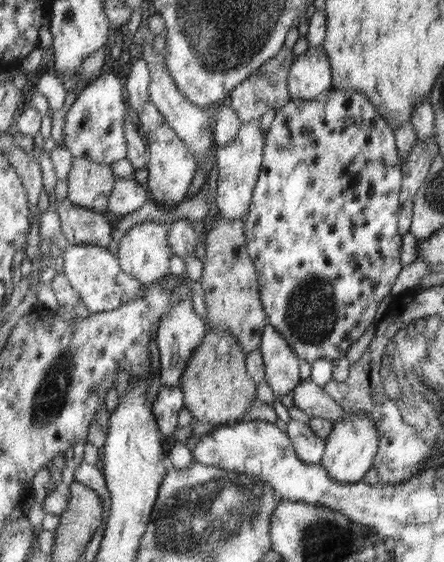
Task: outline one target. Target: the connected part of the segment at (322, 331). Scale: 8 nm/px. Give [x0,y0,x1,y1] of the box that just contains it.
[244,89,403,363]

